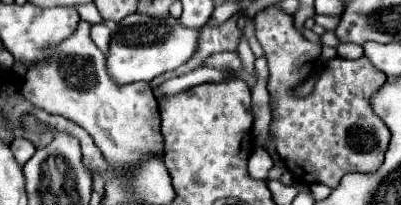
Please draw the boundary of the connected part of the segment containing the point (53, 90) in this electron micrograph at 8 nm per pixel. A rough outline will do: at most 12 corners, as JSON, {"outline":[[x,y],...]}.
{"outline":[[81,19],[23,95],[115,169],[163,153],[149,83],[115,85]]}

